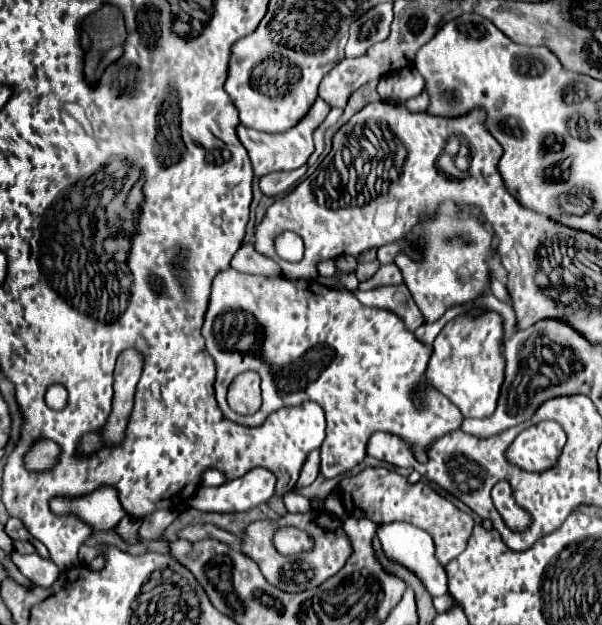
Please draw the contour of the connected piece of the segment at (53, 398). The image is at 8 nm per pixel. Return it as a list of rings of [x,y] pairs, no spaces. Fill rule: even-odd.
[[[60,383],[50,385],[48,391],[46,391],[46,395],[44,395],[46,405],[50,409],[64,409],[66,407],[66,397],[68,397],[68,393],[66,393],[66,389]]]

